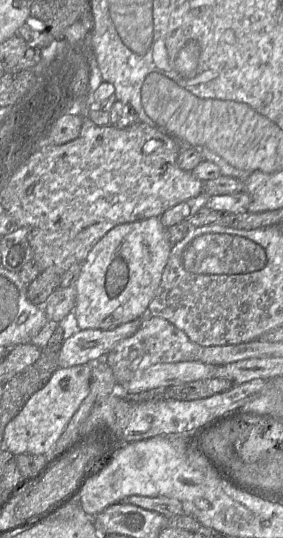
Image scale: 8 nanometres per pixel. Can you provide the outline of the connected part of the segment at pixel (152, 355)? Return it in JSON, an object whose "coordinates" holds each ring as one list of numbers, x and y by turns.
{"coordinates":[[146,314,135,334,118,342,107,354,107,362,118,383,126,383,135,374,158,363,198,361,200,345,168,320]]}

